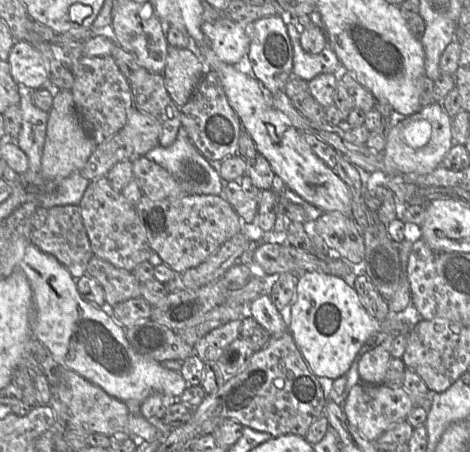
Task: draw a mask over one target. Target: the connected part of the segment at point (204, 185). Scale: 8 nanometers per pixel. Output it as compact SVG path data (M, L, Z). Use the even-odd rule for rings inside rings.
M182 127L172 145L157 145L144 156L167 170L186 193L222 194L224 182L218 170L199 153Z

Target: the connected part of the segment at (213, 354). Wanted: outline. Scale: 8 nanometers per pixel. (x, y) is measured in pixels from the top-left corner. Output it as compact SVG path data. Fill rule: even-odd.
M236 319L213 329L203 336L194 346L194 353L204 363L218 362L226 348L238 337L242 320Z

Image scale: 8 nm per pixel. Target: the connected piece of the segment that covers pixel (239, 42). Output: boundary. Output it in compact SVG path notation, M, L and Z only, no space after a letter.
M222 15L214 22L203 22L201 29L207 37L210 47L221 61L227 64L235 65L242 58L247 58L251 33L253 32L253 23L250 23L245 28Z

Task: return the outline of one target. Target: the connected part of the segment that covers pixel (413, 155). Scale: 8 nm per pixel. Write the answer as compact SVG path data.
M439 103L421 107L409 116L403 116L393 109L391 129L382 153L384 166L390 172L402 174L428 174L436 169L454 144L451 120Z

